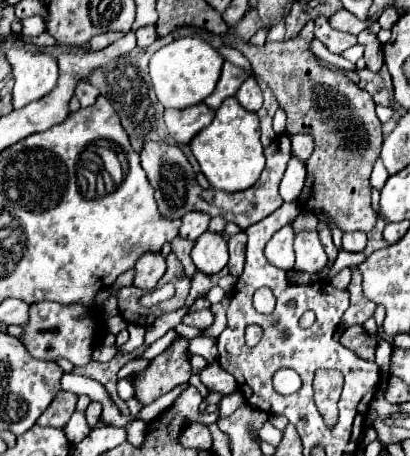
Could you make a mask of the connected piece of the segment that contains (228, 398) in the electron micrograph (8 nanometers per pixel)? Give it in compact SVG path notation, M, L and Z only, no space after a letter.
M236 389L236 391L232 391L230 395L224 395L222 397L222 401L220 401L220 409L218 409L218 415L220 417L226 417L226 415L232 415L238 407L240 407L240 403L244 403L246 399L244 399L244 395Z

